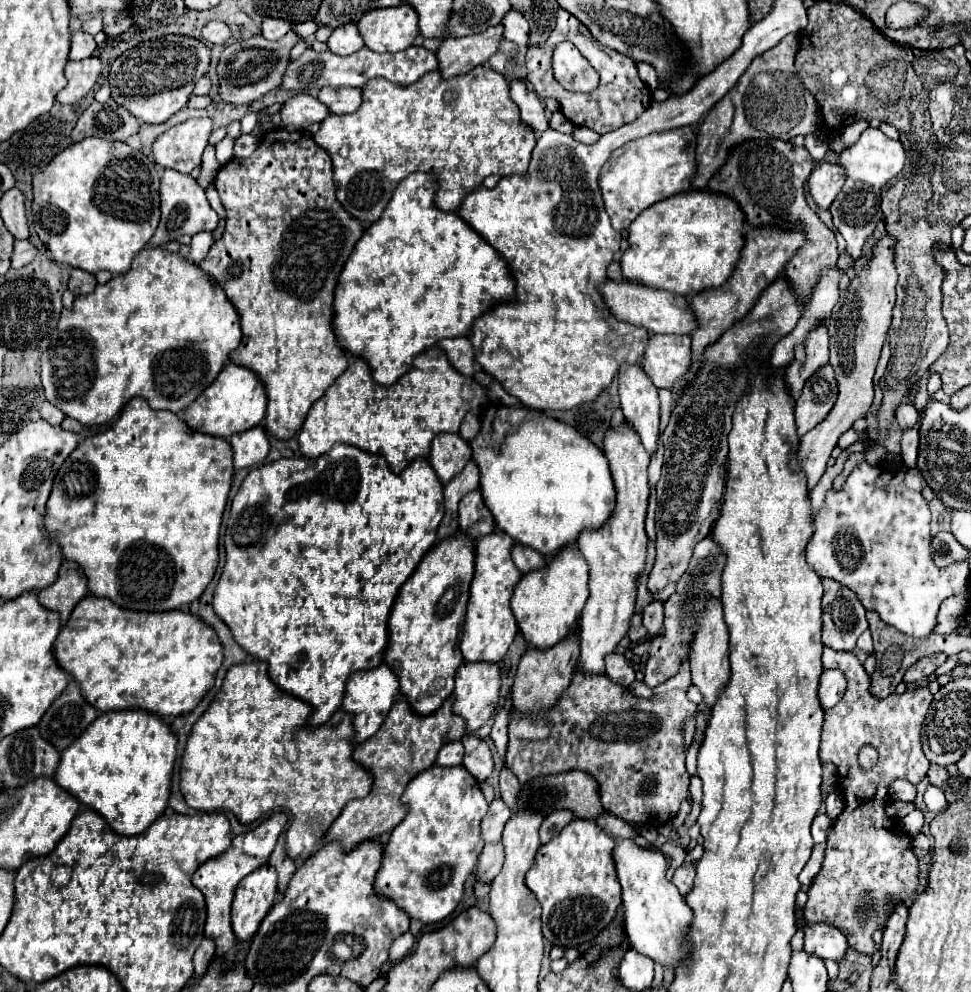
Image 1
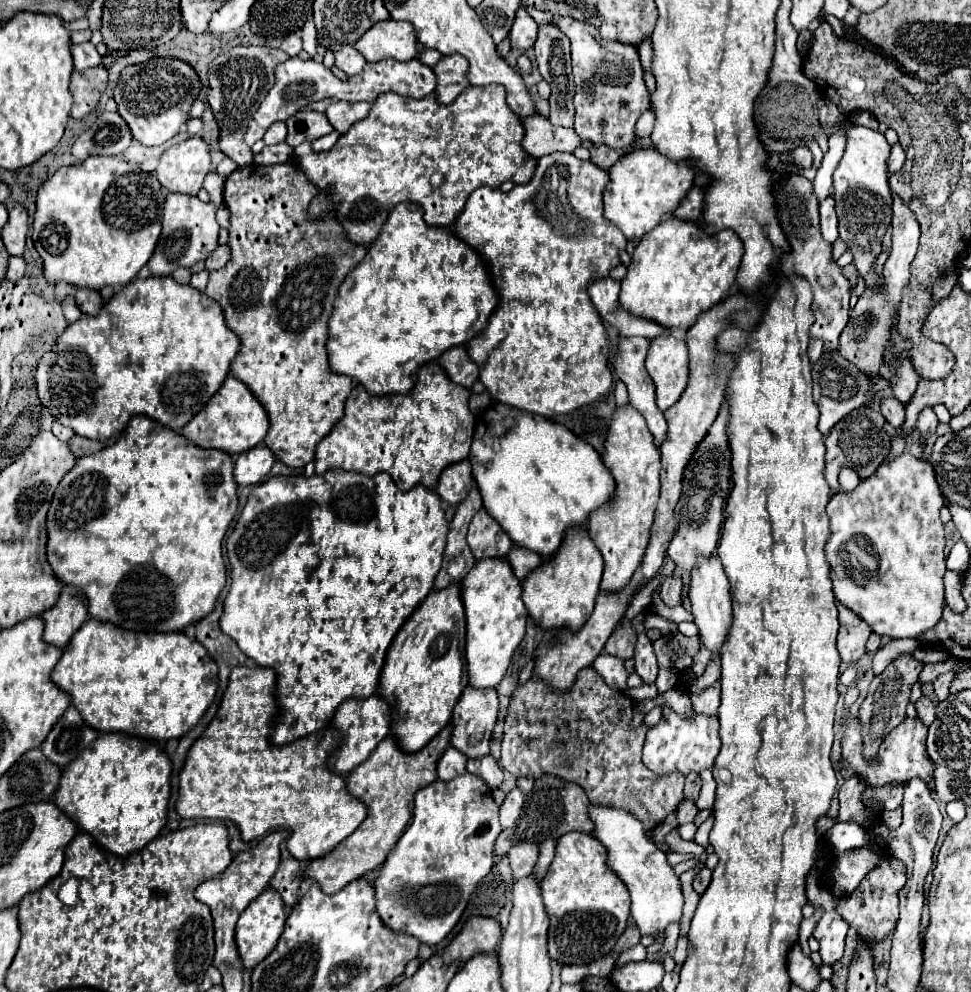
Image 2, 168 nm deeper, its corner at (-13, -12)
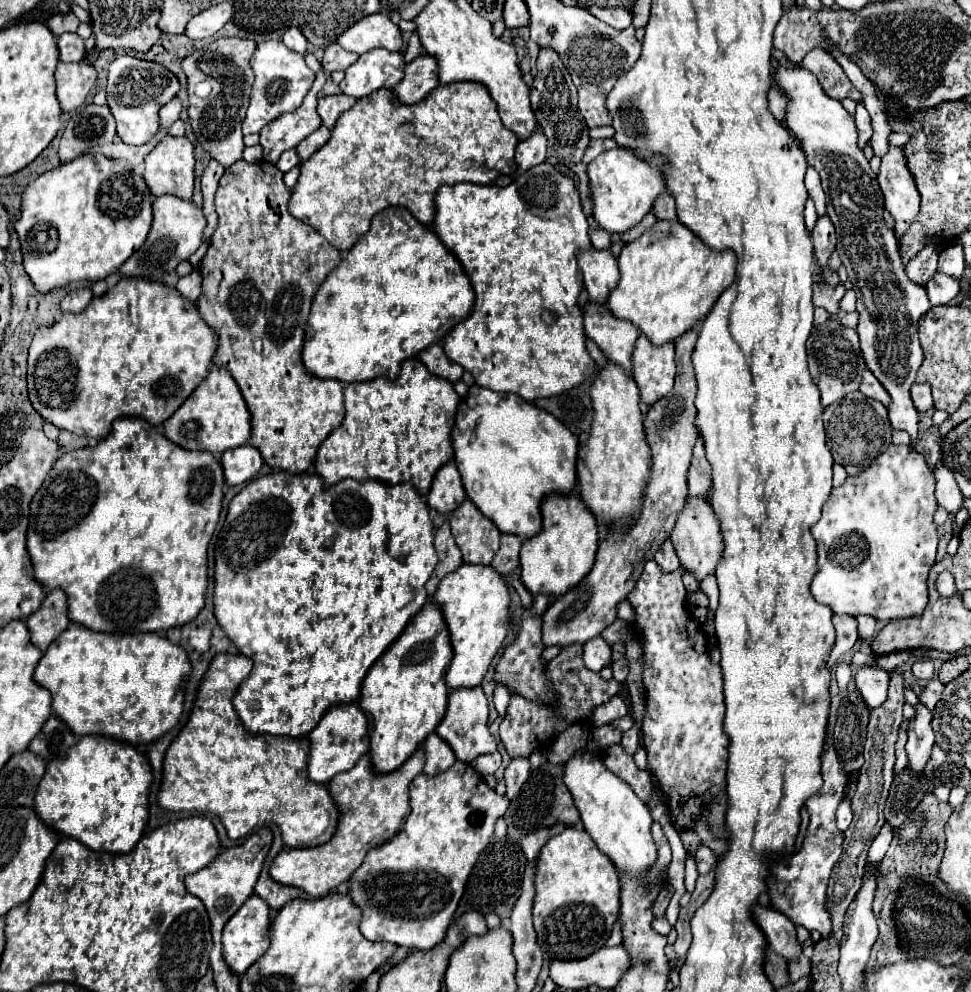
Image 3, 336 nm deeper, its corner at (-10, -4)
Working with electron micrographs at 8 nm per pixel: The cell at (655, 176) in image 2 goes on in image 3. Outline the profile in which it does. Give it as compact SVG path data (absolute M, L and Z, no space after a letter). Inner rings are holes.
M615 147L601 153L587 167L589 185L593 191L593 217L607 233L625 233L635 227L653 207L655 197L665 191L665 167L667 161L653 153L651 159L643 159L631 149Z

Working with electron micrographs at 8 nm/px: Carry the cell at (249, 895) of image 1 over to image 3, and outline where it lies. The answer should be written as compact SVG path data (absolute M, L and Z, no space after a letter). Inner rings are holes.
M251 895L245 901L245 905L241 905L241 909L227 921L223 929L223 957L229 969L237 975L243 975L267 951L271 943L269 933L271 933L271 909L267 909L267 905L259 901L259 897Z

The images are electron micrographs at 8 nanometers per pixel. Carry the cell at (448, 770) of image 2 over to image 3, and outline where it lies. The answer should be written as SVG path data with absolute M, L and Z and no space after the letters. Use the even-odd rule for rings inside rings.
M431 733L425 739L423 749L425 749L425 769L423 771L427 775L439 775L455 763L455 755L451 747L437 733Z

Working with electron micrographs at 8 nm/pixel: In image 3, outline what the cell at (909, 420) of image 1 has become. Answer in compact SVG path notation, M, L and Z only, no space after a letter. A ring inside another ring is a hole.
M869 369L863 371L863 379L861 379L861 387L859 387L859 391L861 391L863 395L867 395L867 397L879 401L879 403L883 403L885 407L889 407L889 403L891 403L891 397L885 393L883 385L875 379L875 375L873 375Z

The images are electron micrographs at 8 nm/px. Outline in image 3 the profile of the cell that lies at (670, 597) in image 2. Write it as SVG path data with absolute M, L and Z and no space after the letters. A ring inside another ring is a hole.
M667 539L663 545L661 545L661 549L655 553L655 561L657 561L657 565L665 571L665 573L671 573L671 571L675 571L675 569L679 569L681 565L679 565L679 557L677 557L677 553L675 553L675 547L673 547L673 543Z

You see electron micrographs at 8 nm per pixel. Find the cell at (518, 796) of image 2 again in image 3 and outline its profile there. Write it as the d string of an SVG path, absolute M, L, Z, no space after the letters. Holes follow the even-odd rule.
M513 759L505 769L505 797L513 799L529 777L529 759Z

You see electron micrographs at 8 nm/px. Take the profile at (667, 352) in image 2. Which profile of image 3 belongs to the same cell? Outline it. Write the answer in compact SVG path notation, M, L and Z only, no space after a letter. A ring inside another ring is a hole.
M639 335L633 351L633 377L641 391L641 401L653 405L673 389L675 381L675 345L653 345Z

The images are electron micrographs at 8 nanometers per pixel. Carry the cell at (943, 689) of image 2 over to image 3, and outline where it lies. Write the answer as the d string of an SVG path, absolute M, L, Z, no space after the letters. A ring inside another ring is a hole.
M933 677L933 679L927 681L925 691L919 695L919 701L933 711L935 705L937 705L937 701L939 701L939 697L941 697L941 693L943 693L943 683L937 677Z

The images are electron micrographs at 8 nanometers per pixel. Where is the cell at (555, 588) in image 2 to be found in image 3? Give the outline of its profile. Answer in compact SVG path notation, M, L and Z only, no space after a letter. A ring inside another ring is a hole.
M549 495L543 501L543 529L521 547L521 581L531 595L561 597L567 589L575 589L591 571L599 547L599 527L591 511L575 495Z

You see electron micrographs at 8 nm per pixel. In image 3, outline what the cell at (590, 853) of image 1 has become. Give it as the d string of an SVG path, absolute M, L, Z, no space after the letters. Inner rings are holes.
M567 827L545 843L537 857L535 889L537 943L549 959L583 959L605 945L621 909L619 873L611 859L599 853L585 829Z

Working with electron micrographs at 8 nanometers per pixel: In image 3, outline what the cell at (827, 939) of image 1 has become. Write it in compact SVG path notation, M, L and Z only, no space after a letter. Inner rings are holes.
M829 739L825 743L825 751L821 759L823 759L823 769L821 769L823 787L817 795L809 797L809 801L805 803L811 815L811 823L807 829L807 837L803 841L803 849L797 851L797 855L793 855L791 859L773 865L773 873L769 875L767 885L775 909L783 911L795 925L803 925L809 931L817 929L823 937L831 937L833 925L831 925L831 913L827 909L827 881L831 877L833 865L841 855L841 843L843 843L843 833L835 827L835 809L839 801L845 797L845 787L849 777L841 769L839 757L831 747Z

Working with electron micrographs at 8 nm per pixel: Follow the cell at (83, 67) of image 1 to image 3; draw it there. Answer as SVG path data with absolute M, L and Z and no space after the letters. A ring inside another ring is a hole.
M81 61L81 63L59 63L55 71L57 79L57 97L63 111L75 111L81 107L95 85L97 73L95 67Z

